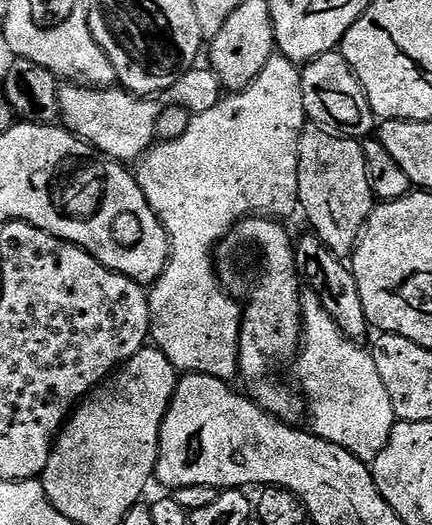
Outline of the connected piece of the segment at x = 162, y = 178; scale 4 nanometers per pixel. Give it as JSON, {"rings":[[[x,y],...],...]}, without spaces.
{"rings":[[[279,52],[273,54],[270,60],[266,60],[266,68],[262,68],[262,72],[258,72],[258,76],[254,76],[254,80],[245,90],[229,93],[227,96],[221,97],[220,102],[214,104],[214,108],[195,115],[191,119],[186,132],[182,133],[182,136],[178,136],[173,142],[157,141],[152,149],[139,159],[138,165],[135,167],[136,183],[140,185],[146,200],[150,204],[150,208],[160,218],[160,223],[164,225],[164,230],[168,234],[168,248],[170,251],[168,266],[162,272],[162,276],[152,283],[148,295],[148,307],[152,313],[150,338],[154,343],[155,349],[161,350],[164,353],[166,360],[170,360],[170,364],[174,364],[177,372],[183,372],[184,374],[205,374],[206,376],[221,378],[223,382],[227,383],[233,381],[232,377],[234,379],[237,377],[236,348],[240,342],[242,306],[233,295],[225,292],[221,287],[219,277],[214,269],[214,248],[224,239],[225,233],[231,230],[241,218],[267,216],[273,220],[285,220],[284,218],[290,217],[292,213],[297,213],[298,144],[300,143],[300,132],[306,125],[302,80],[300,79],[301,73],[301,67],[297,63],[292,62]]]}

